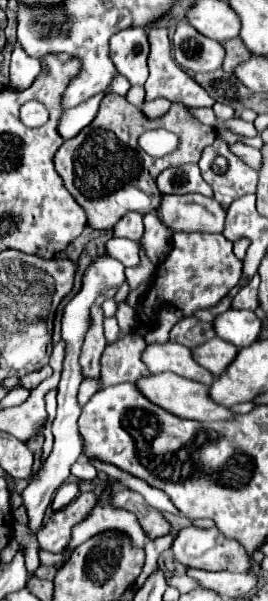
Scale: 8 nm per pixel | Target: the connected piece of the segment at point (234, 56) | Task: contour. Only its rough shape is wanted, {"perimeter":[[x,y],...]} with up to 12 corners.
{"perimeter":[[242,40],[220,42],[226,48],[224,72],[234,72],[238,62],[250,58]]}

